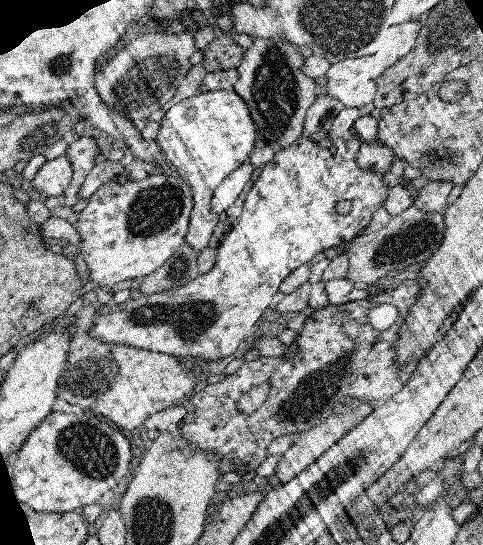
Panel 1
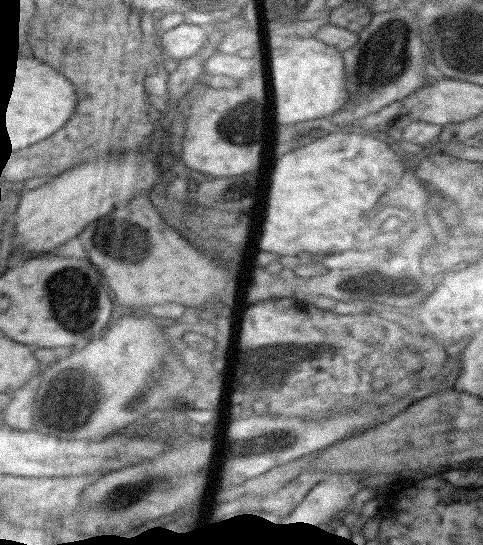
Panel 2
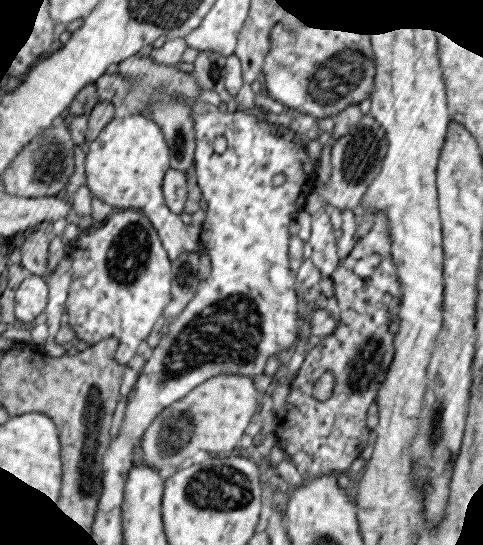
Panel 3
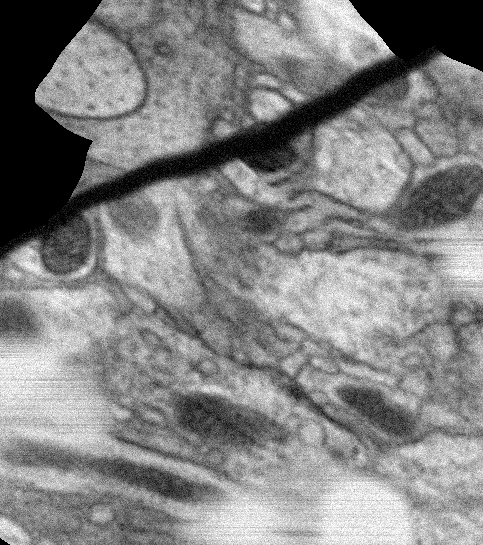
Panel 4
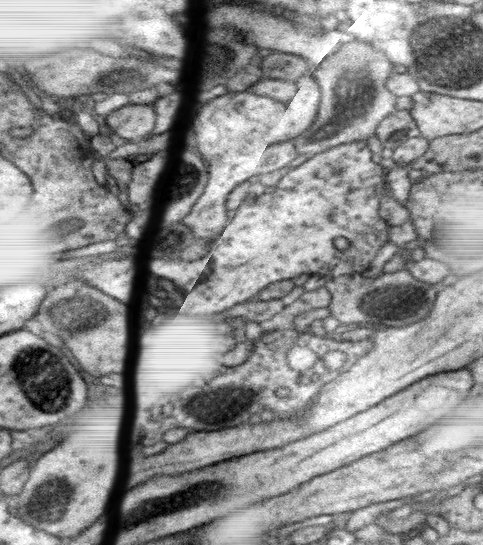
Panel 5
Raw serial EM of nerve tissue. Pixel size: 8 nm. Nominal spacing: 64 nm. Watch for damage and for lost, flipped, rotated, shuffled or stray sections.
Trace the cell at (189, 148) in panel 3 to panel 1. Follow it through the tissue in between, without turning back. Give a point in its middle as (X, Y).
(277, 94)

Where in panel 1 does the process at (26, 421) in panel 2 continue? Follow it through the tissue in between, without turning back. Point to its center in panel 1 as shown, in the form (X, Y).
(111, 534)

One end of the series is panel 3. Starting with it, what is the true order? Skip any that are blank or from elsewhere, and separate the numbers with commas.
3, 5, 1, 4, 2

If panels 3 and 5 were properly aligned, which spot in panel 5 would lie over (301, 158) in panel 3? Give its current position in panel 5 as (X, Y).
(367, 250)

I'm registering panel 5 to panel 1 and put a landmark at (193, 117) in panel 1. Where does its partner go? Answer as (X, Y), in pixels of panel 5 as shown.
(235, 114)

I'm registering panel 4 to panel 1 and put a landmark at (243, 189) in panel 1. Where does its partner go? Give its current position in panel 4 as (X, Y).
(372, 240)

